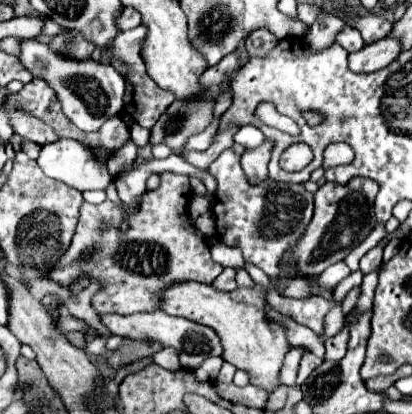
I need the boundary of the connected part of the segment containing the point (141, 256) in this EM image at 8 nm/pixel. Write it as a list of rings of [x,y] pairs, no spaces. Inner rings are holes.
[[[161,173],[161,183],[155,191],[143,195],[143,205],[137,213],[129,213],[127,231],[121,231],[125,219],[123,205],[105,201],[101,205],[83,203],[77,231],[69,249],[57,261],[57,269],[49,273],[49,281],[59,287],[71,287],[81,277],[99,281],[101,289],[91,297],[91,307],[97,313],[145,313],[159,309],[157,293],[171,281],[201,281],[213,283],[223,271],[219,263],[211,259],[207,243],[199,231],[187,223],[187,201],[191,195],[189,177],[175,173]],[[105,221],[109,229],[101,233],[99,225]]]

